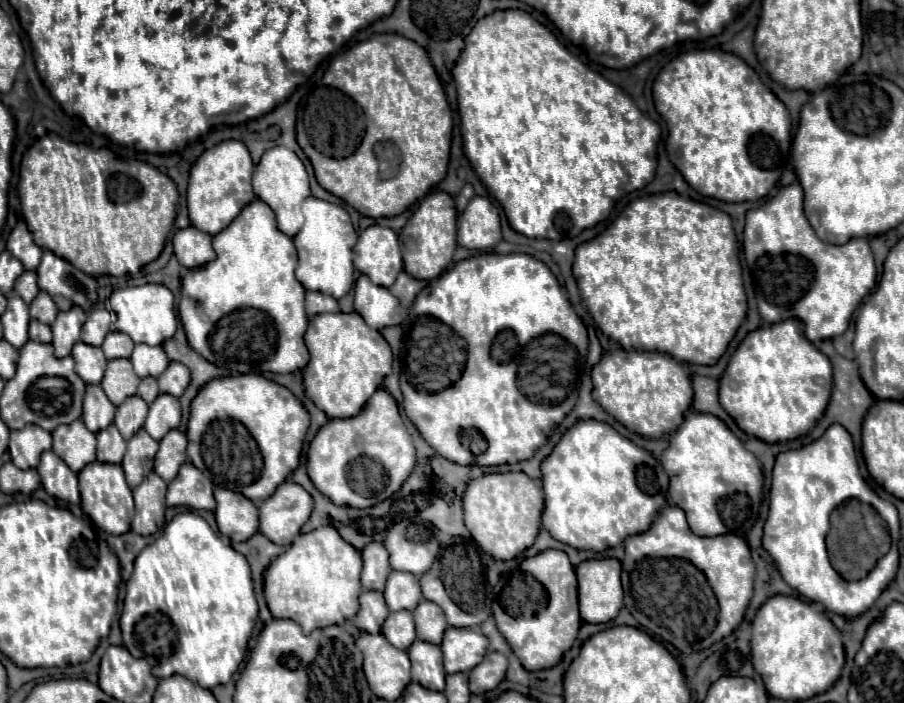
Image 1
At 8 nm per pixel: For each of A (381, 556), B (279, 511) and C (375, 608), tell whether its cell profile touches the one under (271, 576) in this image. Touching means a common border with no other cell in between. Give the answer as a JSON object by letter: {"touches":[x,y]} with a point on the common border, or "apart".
{"A":{"touches":[361,569]},"B":{"touches":[293,540]},"C":{"touches":[358,605]}}

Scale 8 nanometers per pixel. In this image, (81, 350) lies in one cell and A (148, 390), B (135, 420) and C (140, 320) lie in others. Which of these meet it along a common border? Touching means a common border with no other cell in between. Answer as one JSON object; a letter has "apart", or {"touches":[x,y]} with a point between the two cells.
{"A":"apart","B":"apart","C":"apart"}

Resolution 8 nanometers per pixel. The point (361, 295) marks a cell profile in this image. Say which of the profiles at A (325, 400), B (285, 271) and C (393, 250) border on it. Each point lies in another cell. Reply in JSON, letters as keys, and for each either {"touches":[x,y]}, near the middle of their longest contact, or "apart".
{"A":{"touches":[365,321]},"B":"apart","C":{"touches":[371,280]}}

